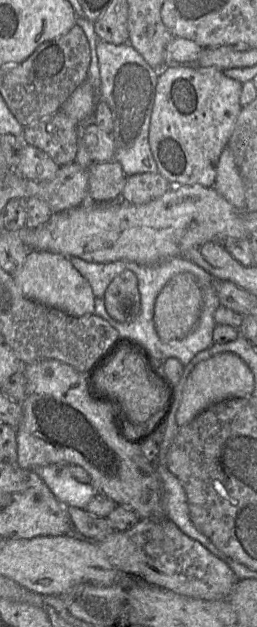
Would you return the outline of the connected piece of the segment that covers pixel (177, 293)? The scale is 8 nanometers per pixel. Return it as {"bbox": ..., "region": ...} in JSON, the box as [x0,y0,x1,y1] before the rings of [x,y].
{"bbox":[154,273,203,342],"region":[[[180,273],[170,279],[155,301],[154,325],[163,342],[186,337],[196,326],[203,307],[202,290],[194,275]]]}

